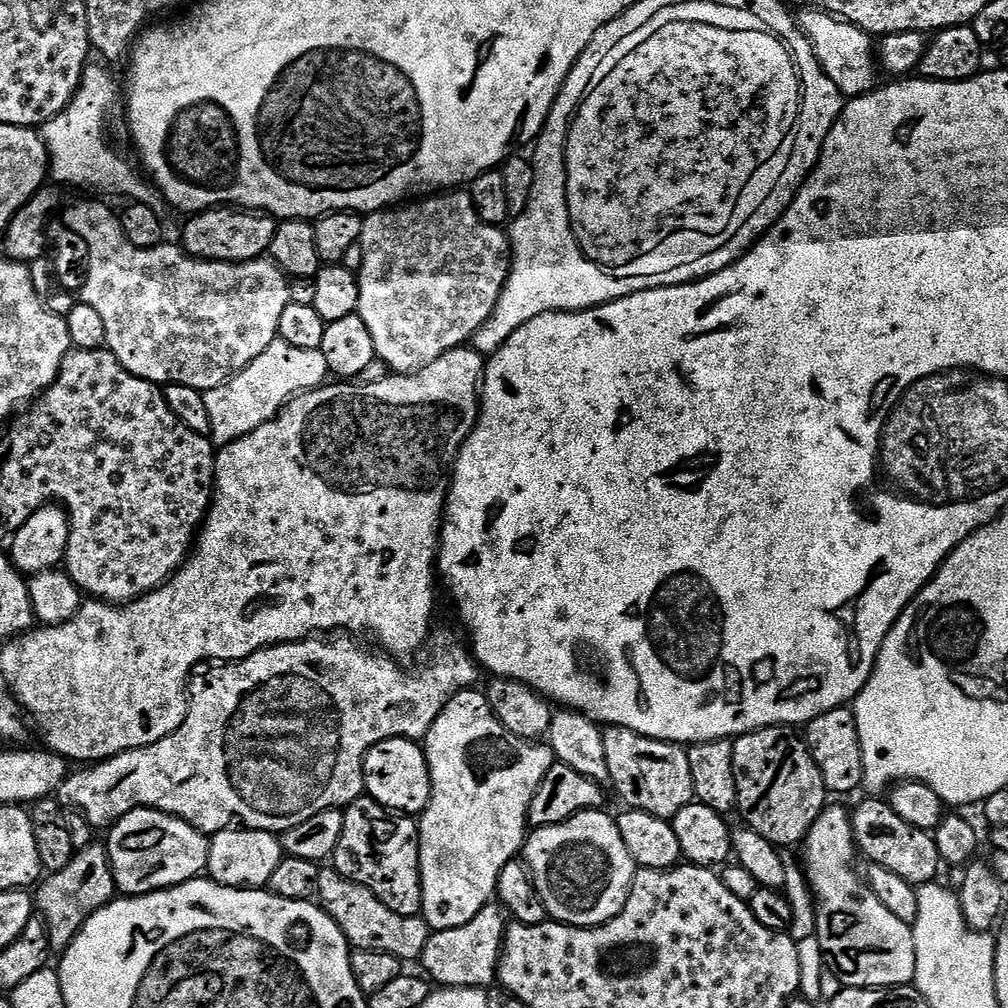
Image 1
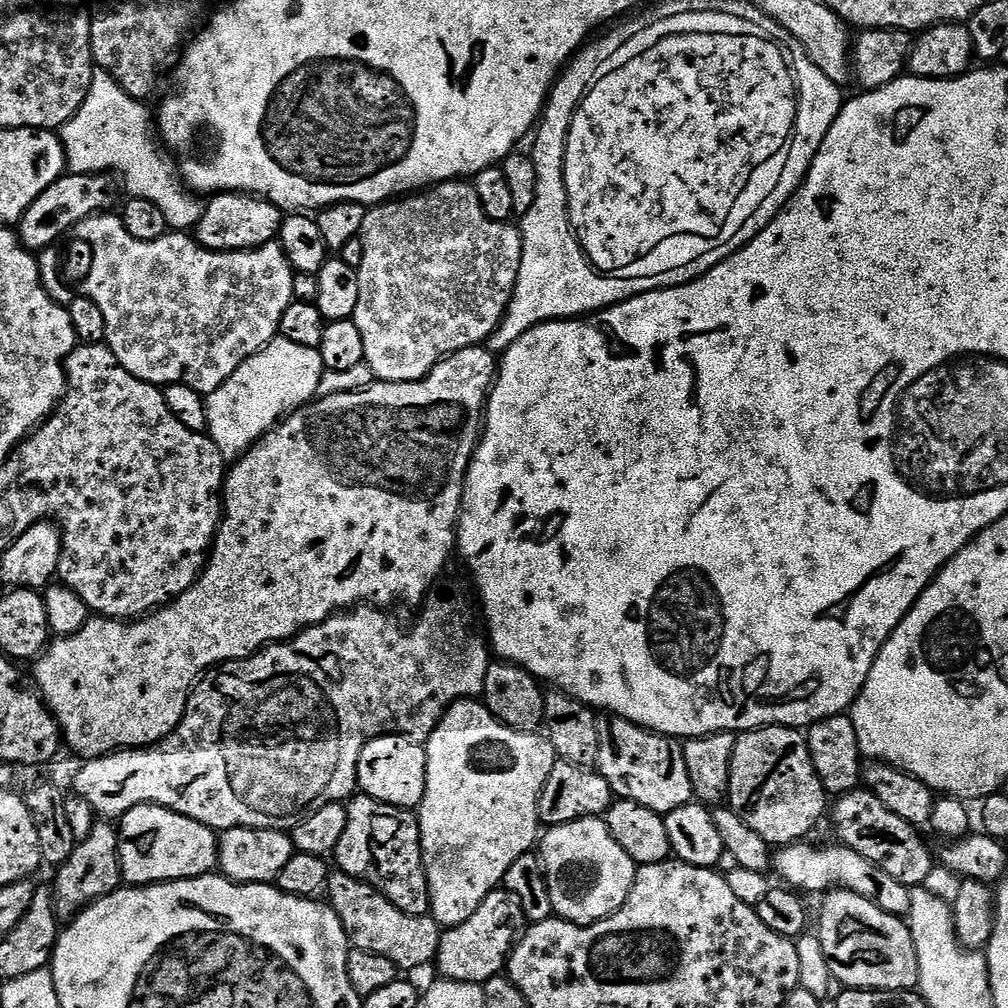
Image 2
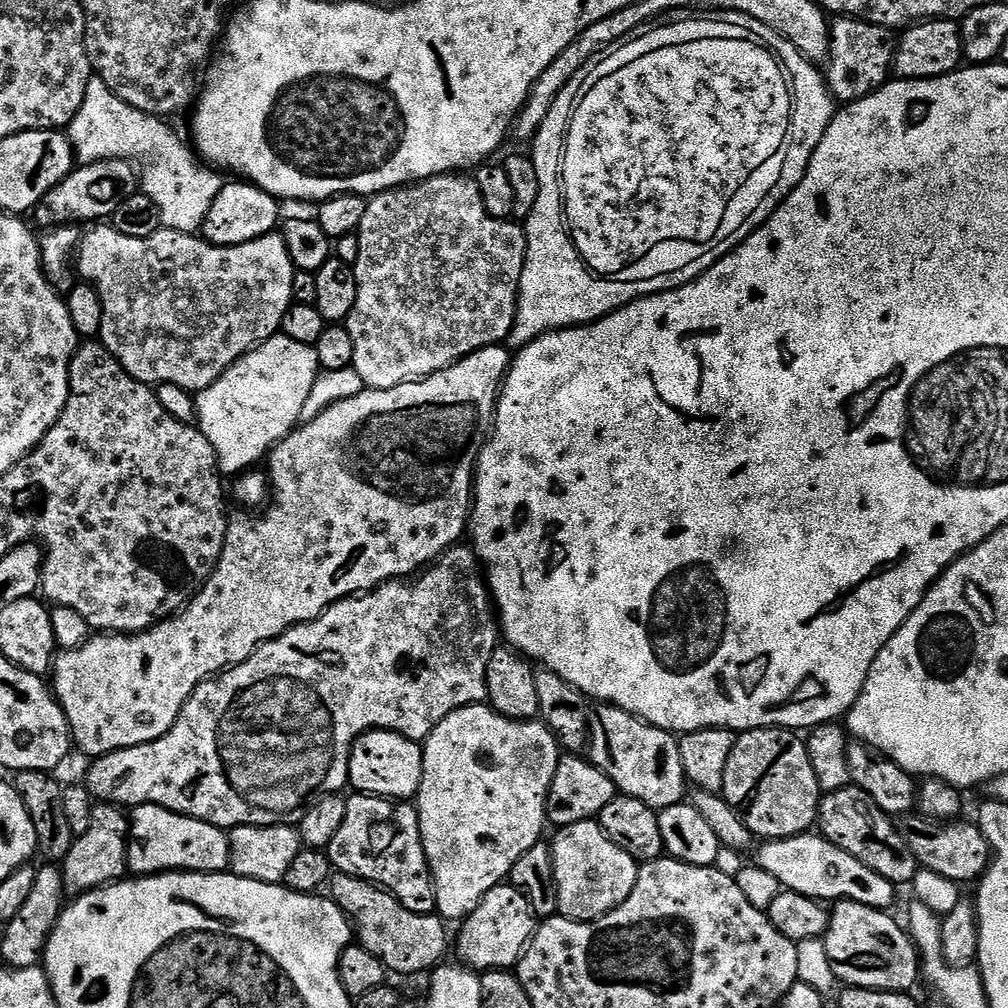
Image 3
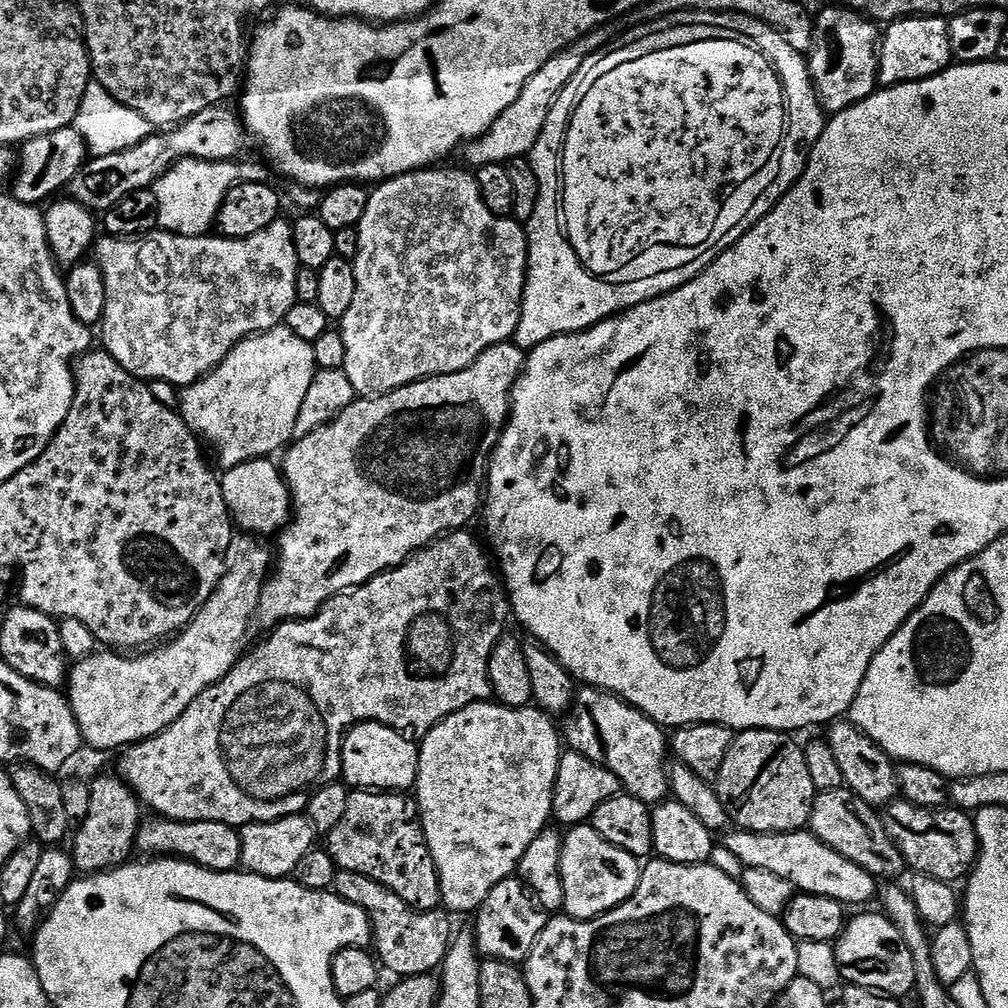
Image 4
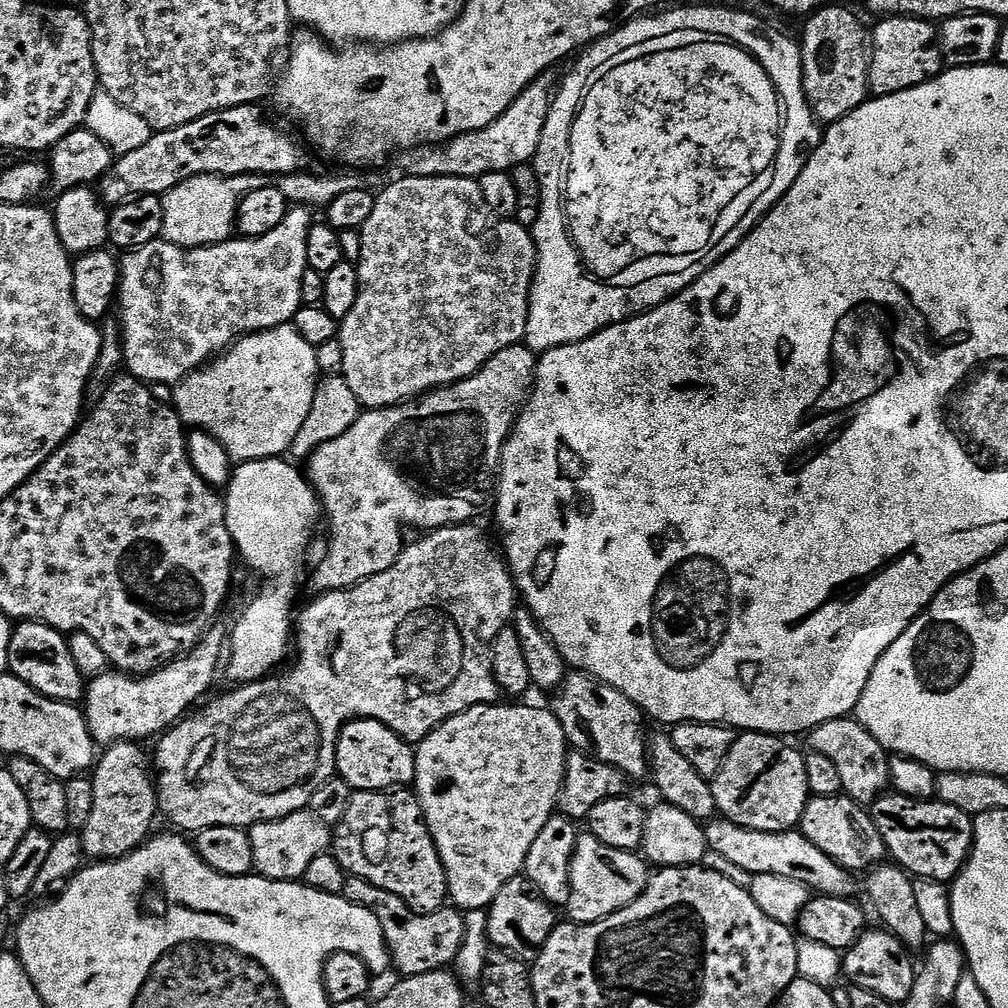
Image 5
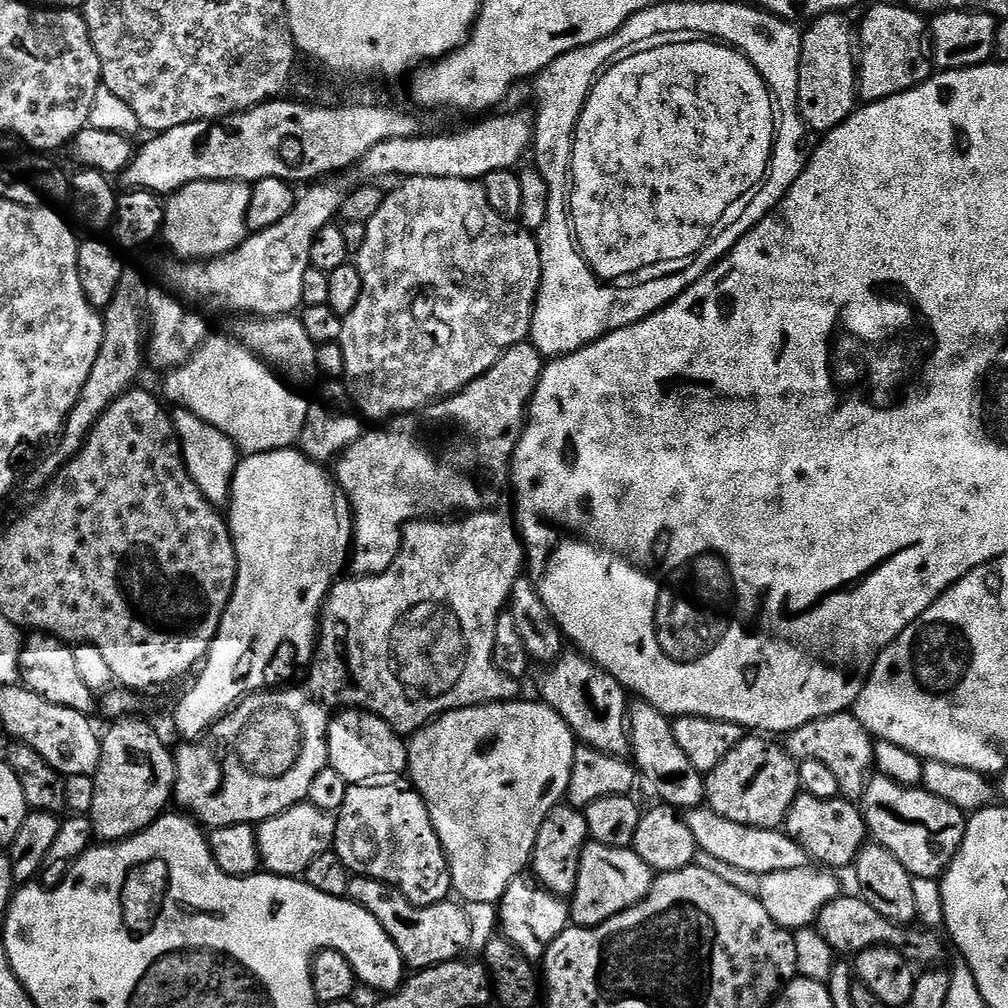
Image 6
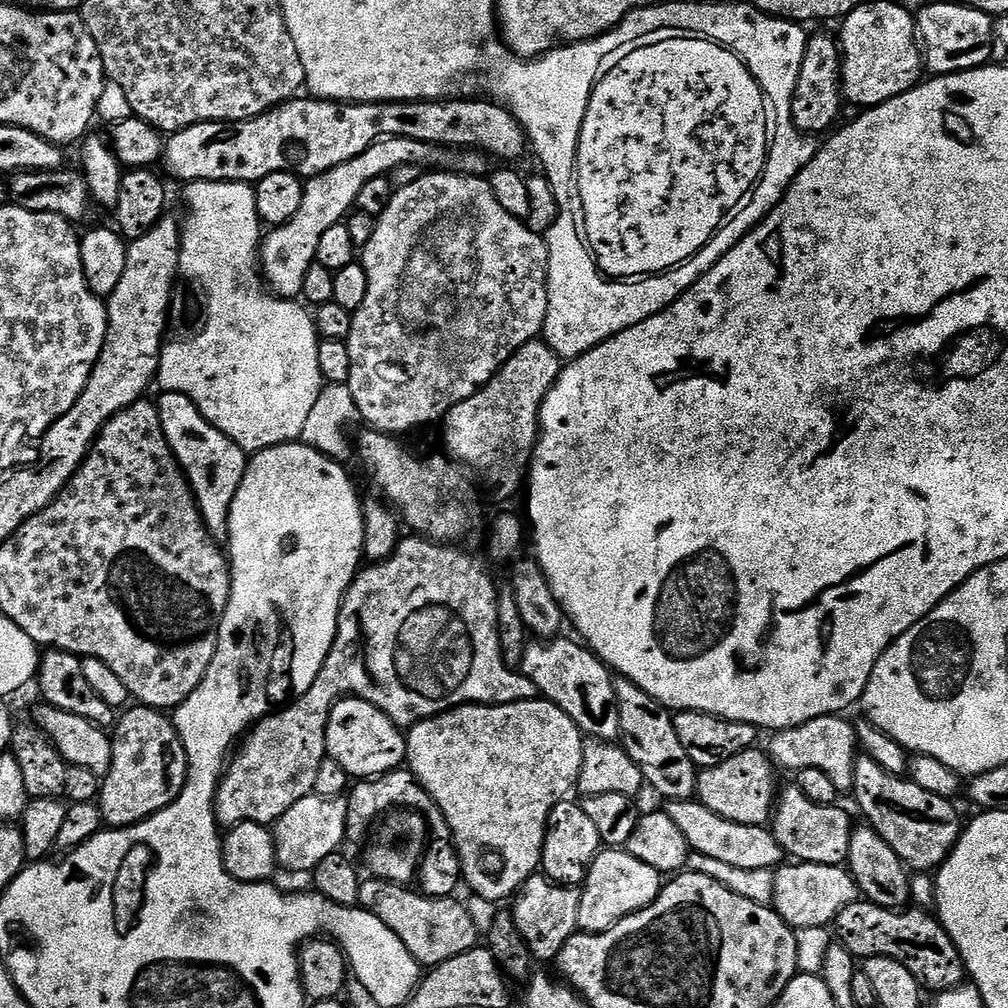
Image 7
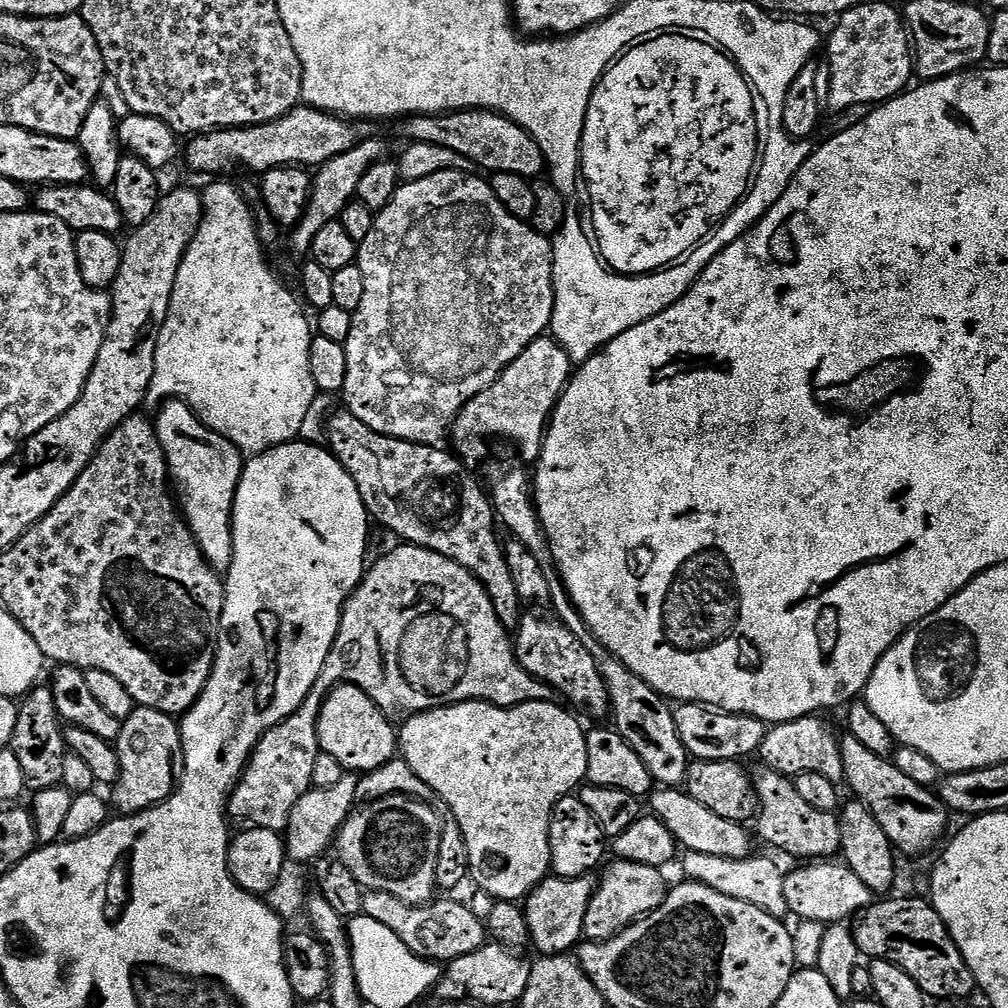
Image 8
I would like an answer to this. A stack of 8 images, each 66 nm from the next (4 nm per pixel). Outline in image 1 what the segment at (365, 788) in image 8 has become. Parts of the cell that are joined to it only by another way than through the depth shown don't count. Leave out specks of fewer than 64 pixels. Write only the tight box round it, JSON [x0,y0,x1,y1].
[334,798,422,916]

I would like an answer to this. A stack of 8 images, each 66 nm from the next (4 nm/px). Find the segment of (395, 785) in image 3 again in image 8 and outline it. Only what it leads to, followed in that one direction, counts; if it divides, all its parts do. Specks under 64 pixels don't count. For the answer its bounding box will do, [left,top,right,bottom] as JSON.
[318,684,398,774]

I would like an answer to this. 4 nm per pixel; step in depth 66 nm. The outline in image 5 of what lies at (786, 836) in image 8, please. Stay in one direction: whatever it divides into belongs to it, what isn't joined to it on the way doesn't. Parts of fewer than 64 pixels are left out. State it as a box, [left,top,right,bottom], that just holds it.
[798,794,888,874]

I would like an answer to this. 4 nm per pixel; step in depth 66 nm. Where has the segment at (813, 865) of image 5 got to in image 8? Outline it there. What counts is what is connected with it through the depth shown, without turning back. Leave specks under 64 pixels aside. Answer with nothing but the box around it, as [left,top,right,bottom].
[651,788,753,859]

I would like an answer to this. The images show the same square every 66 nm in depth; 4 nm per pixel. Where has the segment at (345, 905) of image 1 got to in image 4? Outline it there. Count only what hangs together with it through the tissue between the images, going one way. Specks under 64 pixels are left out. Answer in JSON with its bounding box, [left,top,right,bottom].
[334,871,454,978]

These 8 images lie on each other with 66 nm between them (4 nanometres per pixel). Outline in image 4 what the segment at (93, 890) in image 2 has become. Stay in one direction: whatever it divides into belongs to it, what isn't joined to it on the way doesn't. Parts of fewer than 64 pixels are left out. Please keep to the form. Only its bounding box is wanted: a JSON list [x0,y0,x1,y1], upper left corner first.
[70,775,142,874]

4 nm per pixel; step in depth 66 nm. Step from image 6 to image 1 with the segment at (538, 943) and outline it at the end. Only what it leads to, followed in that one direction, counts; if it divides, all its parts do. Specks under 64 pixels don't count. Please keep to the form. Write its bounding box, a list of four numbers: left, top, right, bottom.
[419,903,510,989]

